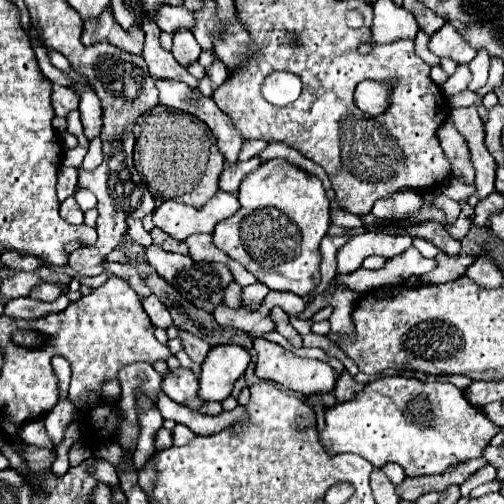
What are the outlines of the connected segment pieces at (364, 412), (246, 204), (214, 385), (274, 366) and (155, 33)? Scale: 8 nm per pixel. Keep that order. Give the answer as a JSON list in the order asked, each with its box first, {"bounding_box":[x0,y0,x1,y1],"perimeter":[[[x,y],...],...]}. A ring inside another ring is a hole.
[{"bounding_box":[319,376,501,476],"perimeter":[[[389,376],[379,378],[363,388],[359,396],[349,402],[339,402],[333,408],[325,410],[325,430],[319,440],[321,446],[329,454],[345,454],[353,452],[367,458],[375,468],[383,468],[387,462],[395,462],[403,466],[407,476],[433,476],[443,474],[447,468],[467,462],[471,458],[481,458],[483,448],[489,446],[491,438],[501,432],[497,424],[493,424],[483,410],[471,406],[463,392],[447,382],[421,382],[415,378]]]},{"bounding_box":[213,160,331,296],"perimeter":[[[269,160],[249,174],[239,186],[241,210],[229,220],[215,226],[213,242],[233,260],[241,262],[259,282],[275,292],[293,292],[297,296],[309,296],[319,286],[319,244],[331,226],[329,198],[319,178],[301,172],[285,160]]]},{"bounding_box":[199,346,251,402],"perimeter":[[[239,346],[211,348],[199,376],[199,396],[205,402],[223,402],[231,396],[235,382],[245,374],[251,356]]]},{"bounding_box":[253,338,335,396],"perimeter":[[[255,338],[253,346],[257,350],[257,368],[255,374],[261,380],[273,380],[293,392],[299,392],[303,396],[311,396],[311,394],[323,394],[323,392],[331,392],[335,388],[335,372],[327,362],[321,360],[309,360],[309,358],[301,358],[295,356],[293,352],[281,348],[275,342],[267,342],[265,338]]]},{"bounding_box":[143,18,199,88],"perimeter":[[[153,18],[143,20],[143,32],[145,32],[145,48],[143,58],[149,66],[153,80],[179,80],[185,82],[189,88],[199,88],[199,80],[193,78],[181,64],[175,62],[171,52],[163,50],[159,44],[159,26]]]}]

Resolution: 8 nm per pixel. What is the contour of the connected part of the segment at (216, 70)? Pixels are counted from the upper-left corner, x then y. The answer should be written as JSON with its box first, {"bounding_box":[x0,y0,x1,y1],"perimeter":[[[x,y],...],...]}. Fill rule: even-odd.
{"bounding_box":[207,60,229,88],"perimeter":[[[215,60],[215,62],[207,68],[207,76],[211,78],[213,88],[218,88],[227,78],[229,78],[229,70],[227,70],[219,60]]]}

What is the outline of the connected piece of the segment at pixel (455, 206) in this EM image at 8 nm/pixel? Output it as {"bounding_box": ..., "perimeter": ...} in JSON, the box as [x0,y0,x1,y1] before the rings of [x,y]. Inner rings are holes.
{"bounding_box":[433,194,461,224],"perimeter":[[[439,194],[439,196],[433,200],[433,204],[447,214],[447,224],[453,224],[455,218],[459,216],[459,212],[461,212],[459,202],[455,202],[455,200],[451,200],[449,196],[443,196],[443,194]]]}

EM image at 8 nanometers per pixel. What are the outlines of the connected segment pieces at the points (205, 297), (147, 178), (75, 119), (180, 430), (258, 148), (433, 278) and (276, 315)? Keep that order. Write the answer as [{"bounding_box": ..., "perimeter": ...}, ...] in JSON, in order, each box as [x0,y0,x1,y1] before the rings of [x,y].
[{"bounding_box":[145,244,233,312],"perimeter":[[[151,244],[145,254],[147,254],[147,262],[157,270],[161,278],[165,278],[183,298],[187,298],[191,304],[195,304],[205,312],[213,312],[213,308],[223,300],[223,290],[233,280],[229,268],[223,264],[197,264],[191,260],[191,256],[173,254],[155,244]]]},{"bounding_box":[133,110,225,208],"perimeter":[[[161,110],[143,115],[136,120],[133,135],[135,140],[139,136],[139,174],[149,192],[157,200],[175,198],[179,202],[201,208],[203,200],[207,200],[207,196],[215,196],[219,190],[219,176],[225,162],[210,129],[199,118],[179,110]]]},{"bounding_box":[67,110,89,148],"perimeter":[[[74,110],[67,115],[67,131],[77,136],[79,145],[88,148],[89,140],[83,133],[83,127],[78,110]]]},{"bounding_box":[173,424,195,446],"perimeter":[[[177,424],[175,428],[173,428],[173,434],[175,434],[175,440],[173,440],[173,444],[175,446],[185,446],[185,444],[189,444],[193,438],[195,438],[195,432],[191,432],[187,426],[183,426],[183,424]]]},{"bounding_box":[241,140,267,160],"perimeter":[[[247,140],[247,142],[243,144],[241,156],[243,156],[243,160],[259,158],[259,154],[263,152],[263,148],[267,148],[267,142],[265,142],[265,140]]]},{"bounding_box":[419,252,475,284],"perimeter":[[[439,252],[439,254],[435,256],[435,260],[437,260],[437,268],[431,270],[429,274],[419,276],[421,282],[429,282],[429,284],[451,282],[451,280],[463,276],[465,270],[467,270],[467,266],[469,266],[475,258],[473,258],[473,256],[453,256],[453,258],[451,258],[451,256],[447,256],[447,254]]]},{"bounding_box":[271,308,303,348],"perimeter":[[[273,308],[271,310],[271,320],[275,320],[275,330],[279,332],[279,334],[283,334],[295,348],[301,348],[303,344],[301,344],[301,334],[297,334],[295,330],[293,330],[293,326],[289,324],[289,316],[281,310],[281,308]]]}]

